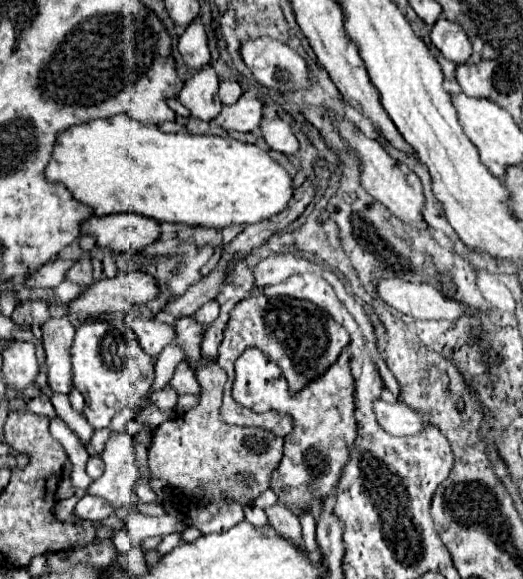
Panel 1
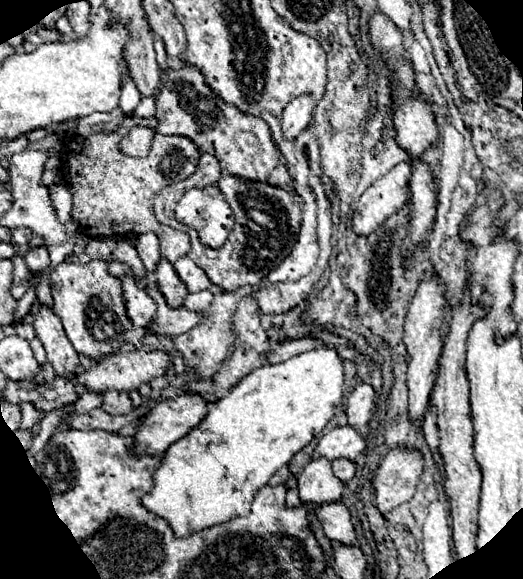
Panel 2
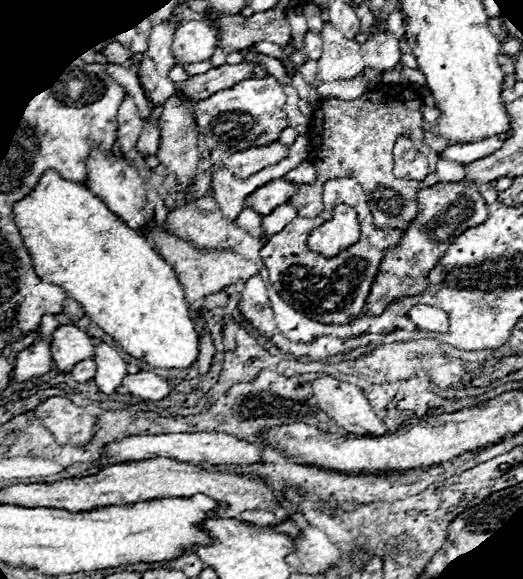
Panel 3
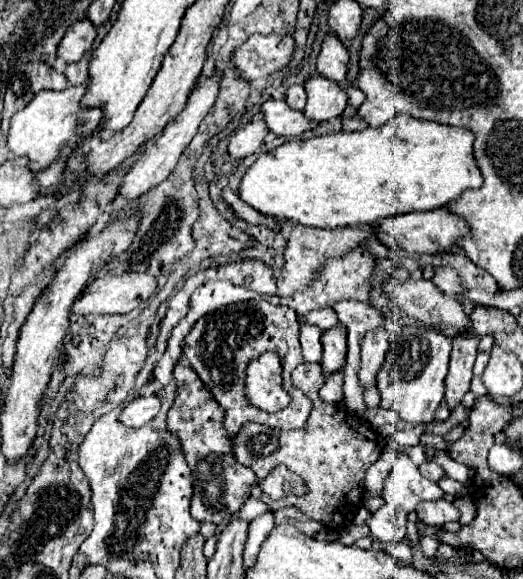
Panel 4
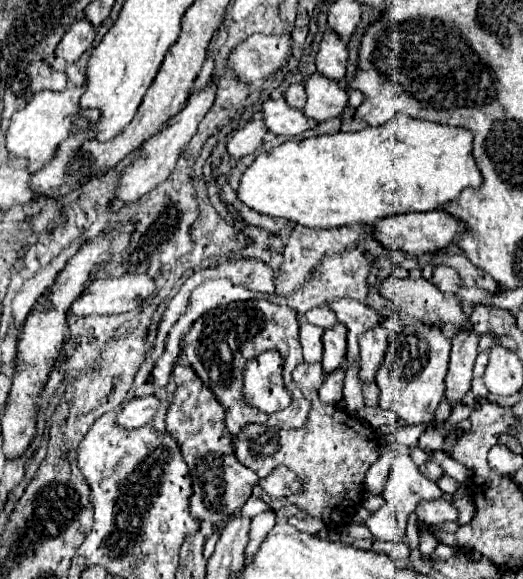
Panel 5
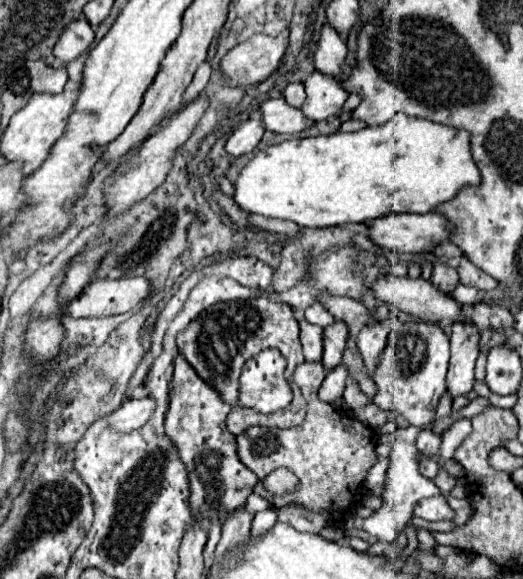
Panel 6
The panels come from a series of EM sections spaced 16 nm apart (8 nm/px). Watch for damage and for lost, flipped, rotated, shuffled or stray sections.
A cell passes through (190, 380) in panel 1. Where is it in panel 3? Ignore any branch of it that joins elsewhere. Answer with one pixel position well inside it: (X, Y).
(301, 174)

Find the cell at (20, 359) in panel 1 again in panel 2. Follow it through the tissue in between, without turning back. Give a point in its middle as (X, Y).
(12, 355)

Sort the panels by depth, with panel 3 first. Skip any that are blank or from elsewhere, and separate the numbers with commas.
3, 4, 5, 2, 6, 1

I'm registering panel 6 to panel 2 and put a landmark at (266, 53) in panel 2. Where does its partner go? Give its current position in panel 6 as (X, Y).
(124, 482)

